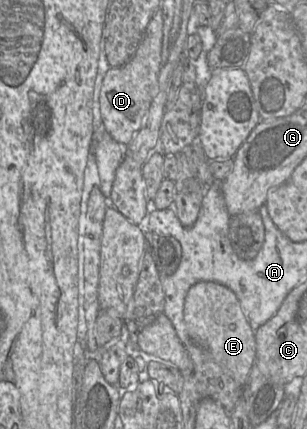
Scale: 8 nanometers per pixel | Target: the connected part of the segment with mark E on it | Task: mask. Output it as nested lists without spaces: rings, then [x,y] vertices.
[[[213,281],[196,283],[189,289],[185,298],[184,322],[191,340],[223,367],[238,385],[245,386],[252,366],[256,361],[255,330],[251,328],[234,292],[228,287]]]

